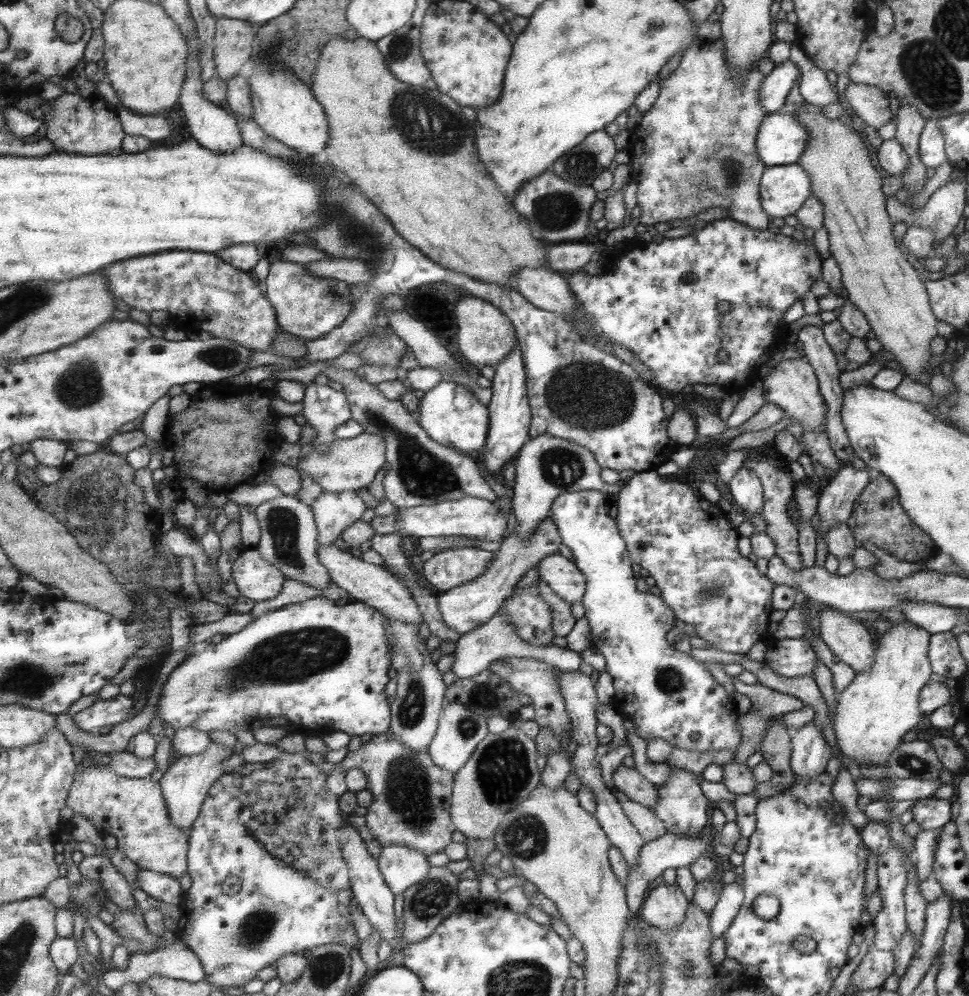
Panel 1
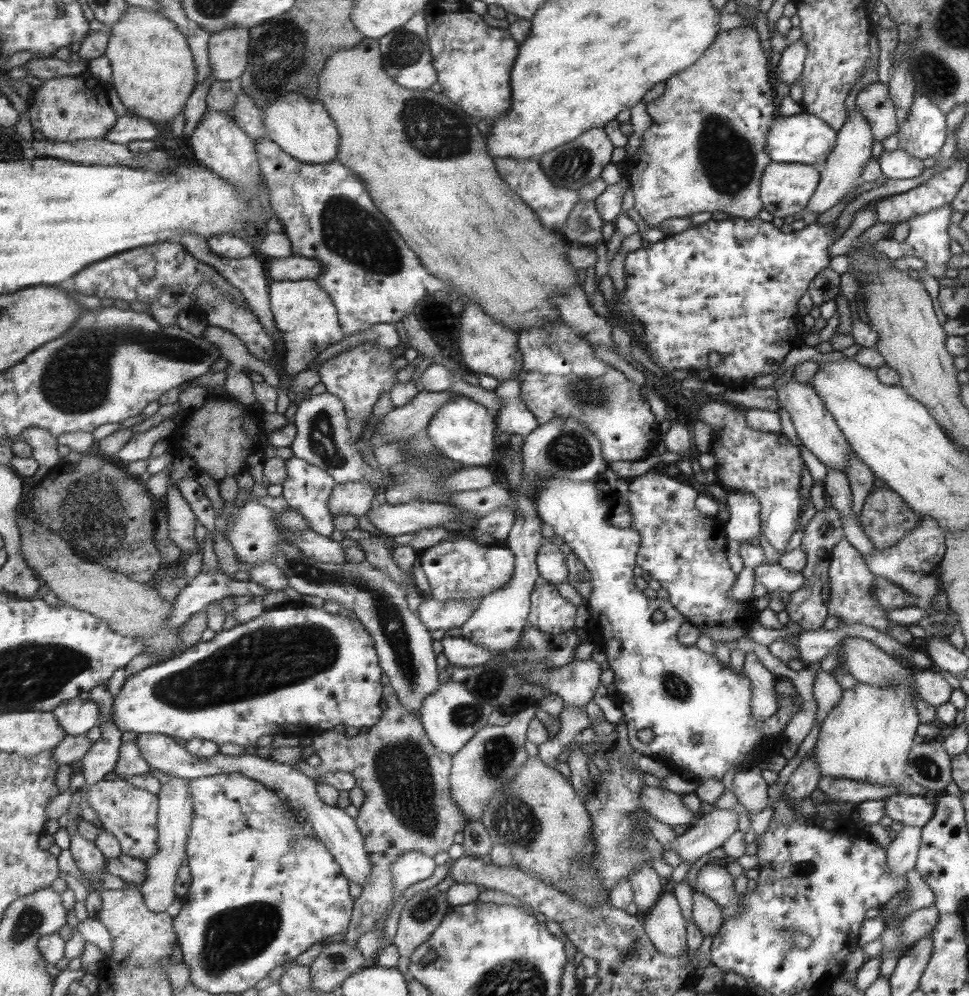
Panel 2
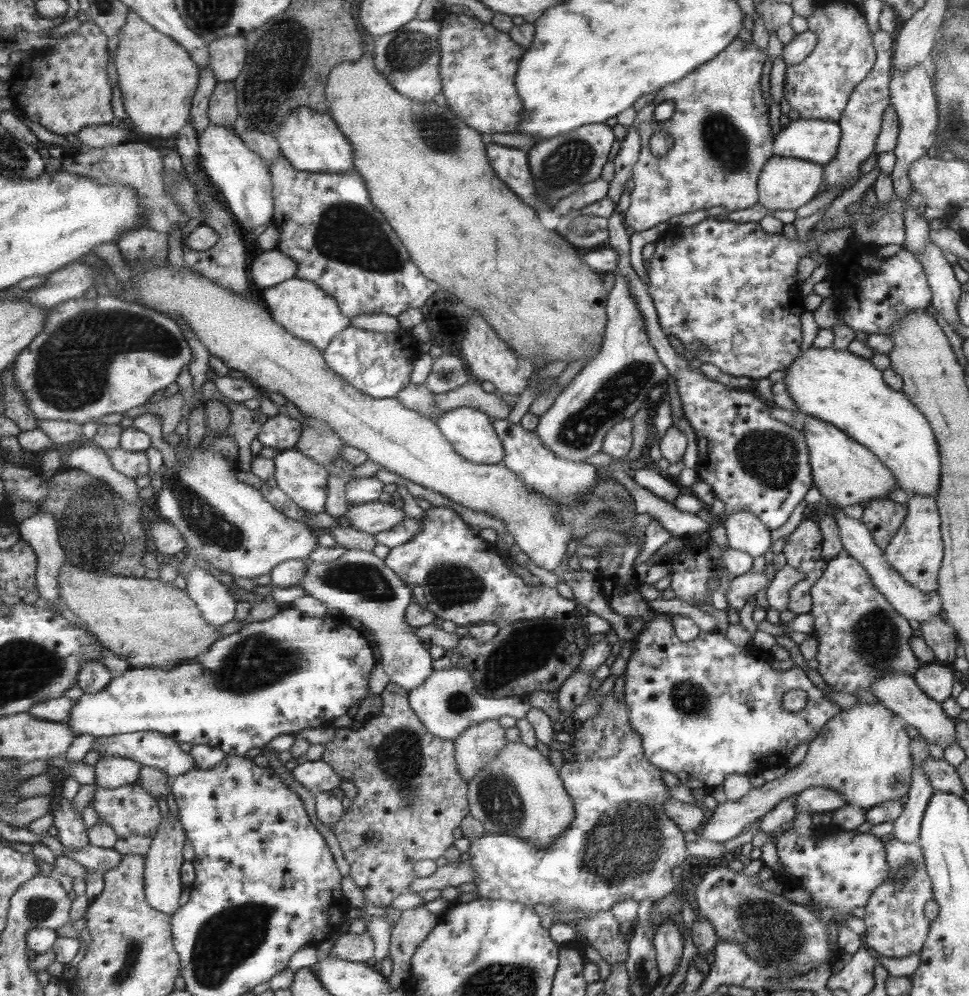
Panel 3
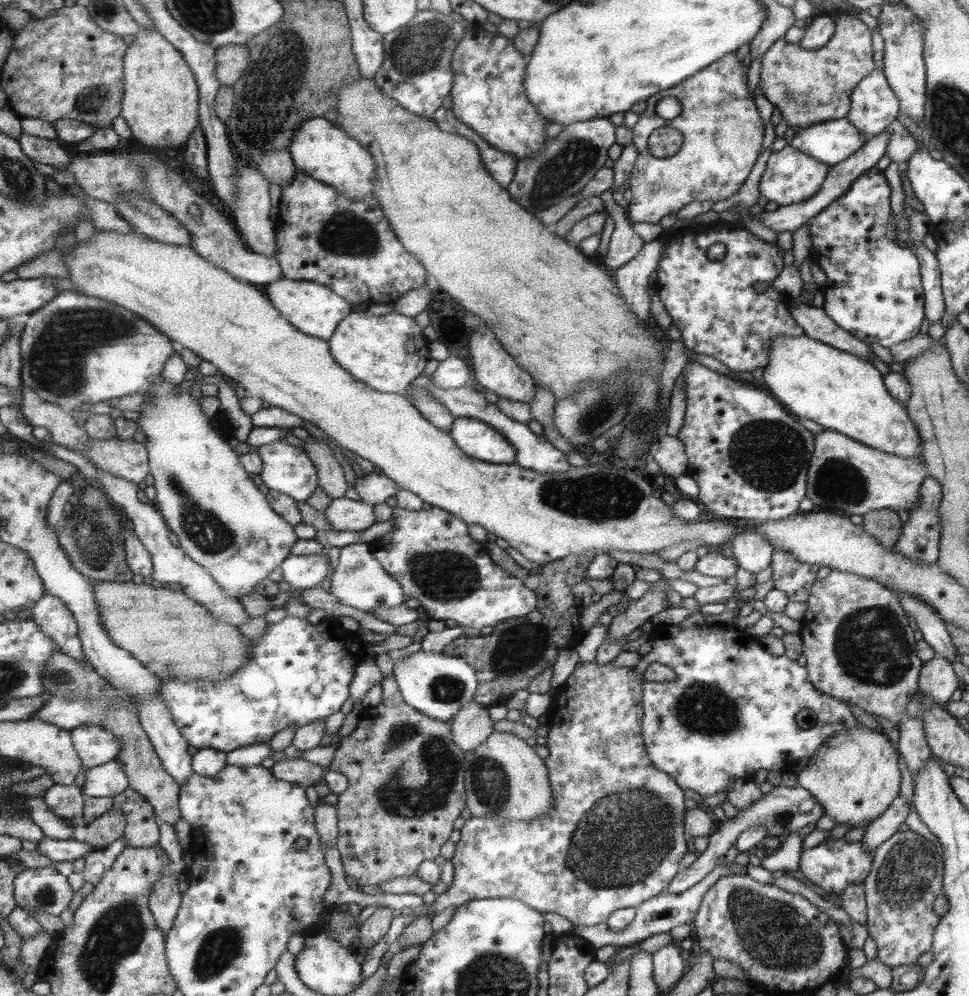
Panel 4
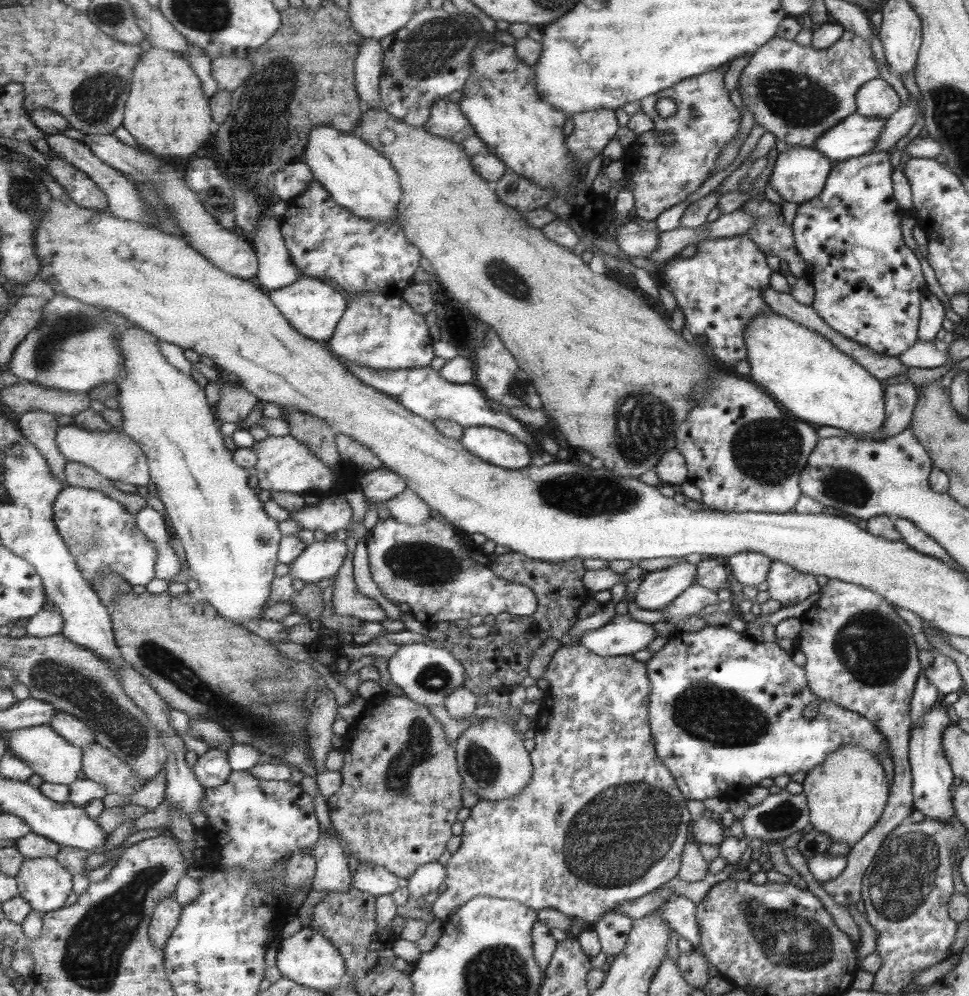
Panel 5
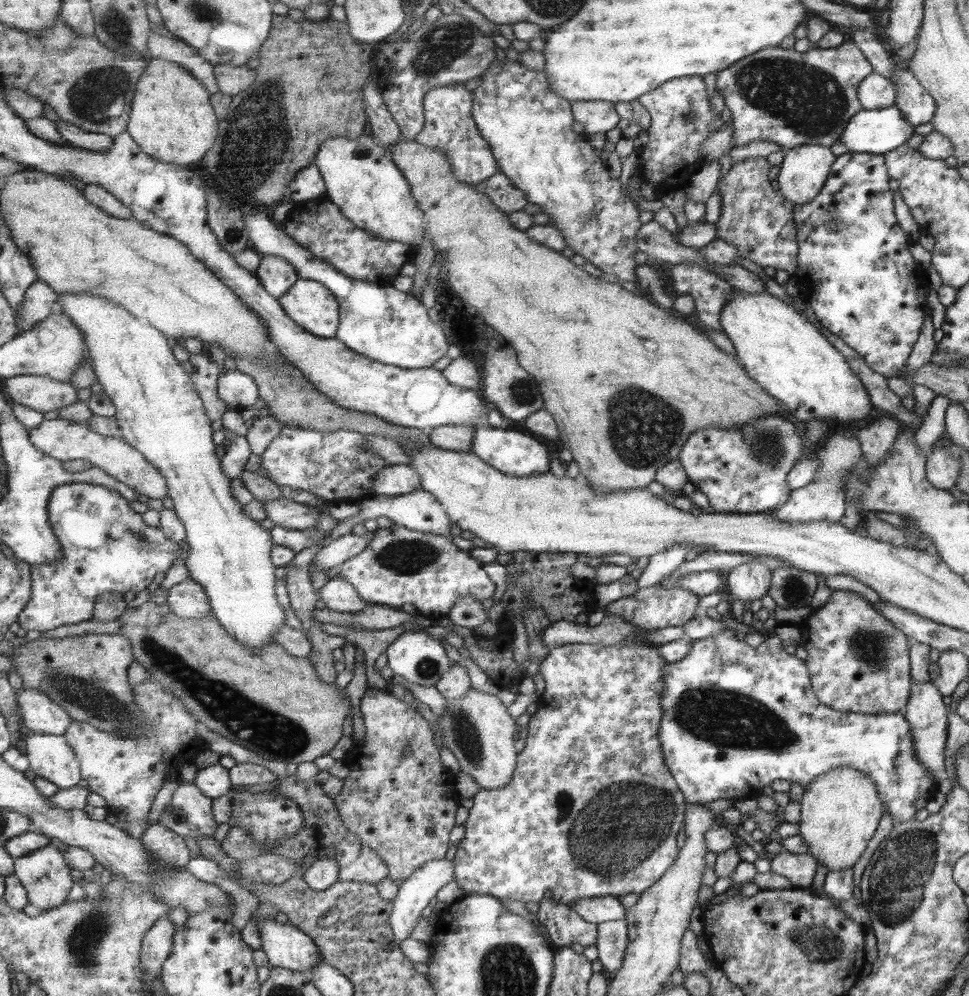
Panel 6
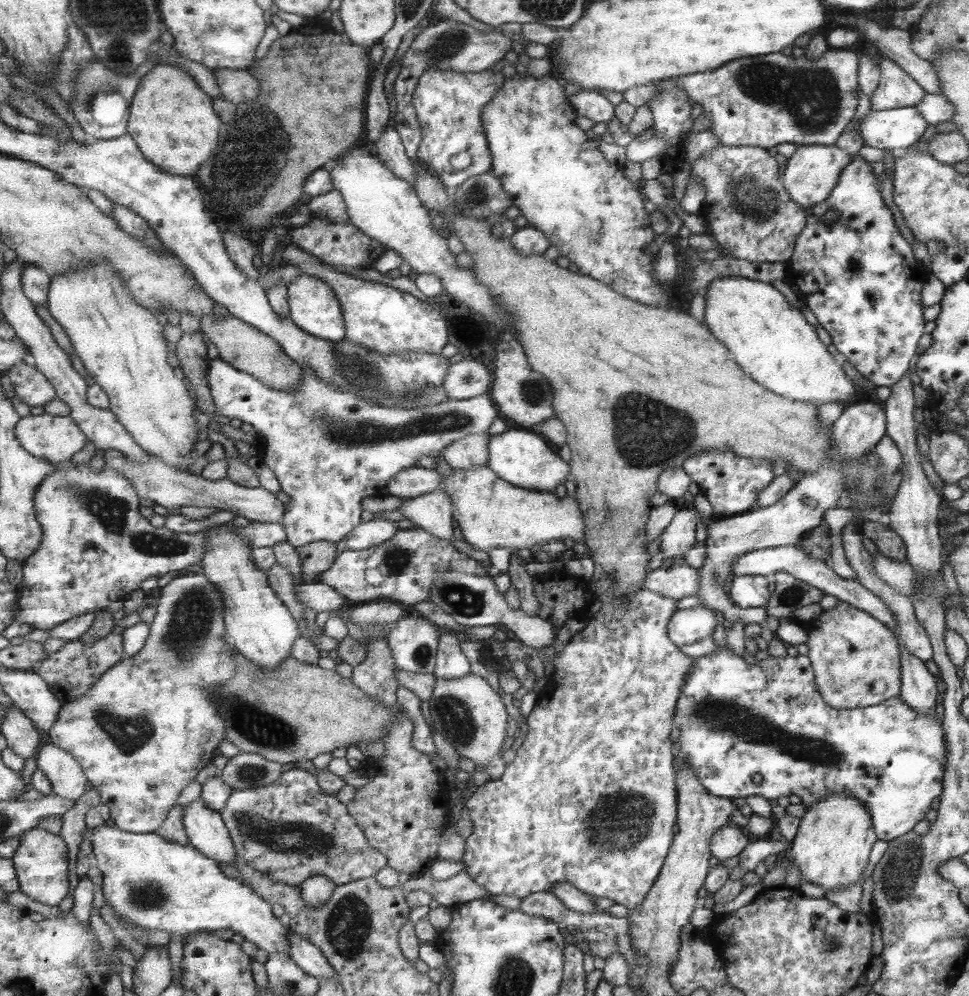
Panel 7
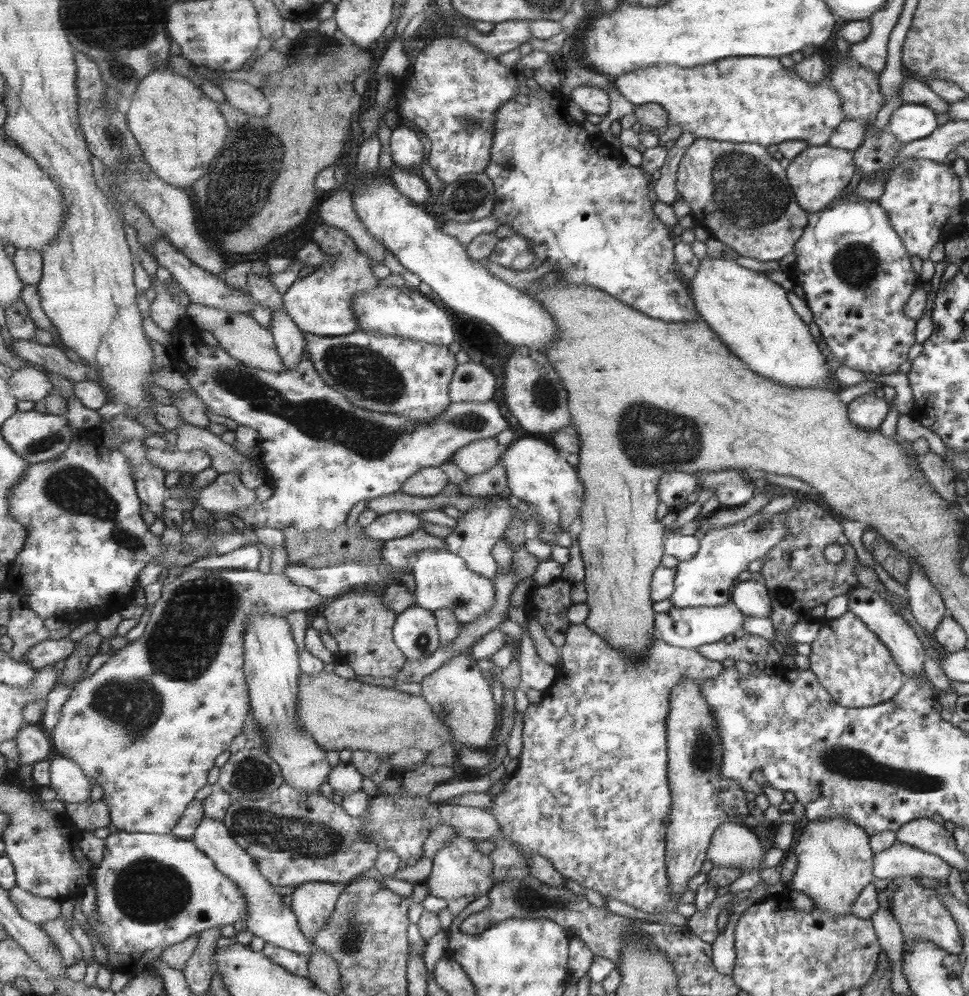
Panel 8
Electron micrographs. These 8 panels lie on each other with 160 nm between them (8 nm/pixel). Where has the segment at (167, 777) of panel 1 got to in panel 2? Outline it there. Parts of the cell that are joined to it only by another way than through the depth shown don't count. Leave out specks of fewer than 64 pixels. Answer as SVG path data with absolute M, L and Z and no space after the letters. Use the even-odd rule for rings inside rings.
M170 778L167 784L160 788L160 812L158 817L158 851L146 862L149 872L140 886L149 910L161 914L177 900L175 884L179 878L179 870L183 868L183 860L188 853L188 840L192 831L195 813L189 790L191 779Z

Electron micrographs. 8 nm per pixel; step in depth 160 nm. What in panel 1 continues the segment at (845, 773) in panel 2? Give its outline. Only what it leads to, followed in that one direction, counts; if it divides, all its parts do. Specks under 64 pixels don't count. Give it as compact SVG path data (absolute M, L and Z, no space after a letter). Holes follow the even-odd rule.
M892 623L885 634L878 635L873 665L867 671L855 672L851 683L838 695L832 722L835 744L841 756L853 760L857 767L861 767L861 764L887 764L892 752L903 743L901 736L909 730L915 730L919 724L922 714L919 708L920 690L931 676L931 667L927 661L929 636L929 632L915 624Z

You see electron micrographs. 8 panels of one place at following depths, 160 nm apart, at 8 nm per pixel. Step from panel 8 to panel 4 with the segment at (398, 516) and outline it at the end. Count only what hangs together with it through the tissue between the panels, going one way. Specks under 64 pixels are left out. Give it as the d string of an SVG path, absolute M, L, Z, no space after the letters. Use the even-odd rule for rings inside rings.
M326 549L321 554L293 556L289 555L281 564L283 570L283 579L288 582L291 589L307 589L326 584L329 576L333 573L329 558L326 555Z

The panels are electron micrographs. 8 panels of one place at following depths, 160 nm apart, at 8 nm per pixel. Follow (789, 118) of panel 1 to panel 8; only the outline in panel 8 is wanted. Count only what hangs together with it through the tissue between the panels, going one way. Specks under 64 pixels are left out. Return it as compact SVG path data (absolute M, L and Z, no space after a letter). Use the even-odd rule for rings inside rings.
M903 103L891 113L888 130L901 143L928 137L937 128L936 113L921 103Z

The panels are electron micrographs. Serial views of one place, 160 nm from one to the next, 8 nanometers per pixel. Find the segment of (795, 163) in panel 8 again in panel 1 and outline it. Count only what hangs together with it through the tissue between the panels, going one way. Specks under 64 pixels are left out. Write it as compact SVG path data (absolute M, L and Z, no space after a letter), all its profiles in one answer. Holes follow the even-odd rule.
M797 164L771 166L760 179L760 203L772 218L795 215L812 195L809 174Z

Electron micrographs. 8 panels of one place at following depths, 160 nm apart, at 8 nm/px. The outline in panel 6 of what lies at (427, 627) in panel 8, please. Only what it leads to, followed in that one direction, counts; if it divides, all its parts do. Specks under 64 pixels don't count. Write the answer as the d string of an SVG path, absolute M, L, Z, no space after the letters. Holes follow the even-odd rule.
M405 631L397 636L384 651L387 657L387 667L393 672L395 680L404 684L417 686L435 686L449 670L449 660L444 649L437 640L423 632Z

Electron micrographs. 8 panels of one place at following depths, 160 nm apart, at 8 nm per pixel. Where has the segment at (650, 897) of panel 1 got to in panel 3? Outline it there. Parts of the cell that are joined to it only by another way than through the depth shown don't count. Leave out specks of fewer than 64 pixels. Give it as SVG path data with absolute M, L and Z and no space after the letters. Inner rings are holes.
M675 921L657 925L652 945L655 947L656 967L661 977L675 972L681 958L683 933Z

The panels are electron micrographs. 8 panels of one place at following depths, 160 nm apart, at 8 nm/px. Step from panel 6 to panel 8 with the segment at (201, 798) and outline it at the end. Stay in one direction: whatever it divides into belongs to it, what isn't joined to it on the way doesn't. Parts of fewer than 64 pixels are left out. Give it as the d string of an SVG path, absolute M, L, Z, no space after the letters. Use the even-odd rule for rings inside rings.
M206 816L191 840L213 859L215 866L237 884L244 894L249 908L246 918L247 928L261 937L265 943L297 951L310 960L315 944L301 932L292 905L283 903L283 897L277 892L278 887L269 882L256 860L236 841L236 838L233 838L232 831L228 830L224 821L213 820Z

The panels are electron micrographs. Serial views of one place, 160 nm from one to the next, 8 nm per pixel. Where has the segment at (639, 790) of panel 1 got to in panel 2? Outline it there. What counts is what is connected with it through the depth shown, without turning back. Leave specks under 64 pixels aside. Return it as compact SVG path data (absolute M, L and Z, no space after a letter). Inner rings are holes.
M645 787L641 792L641 802L641 808L644 808L652 818L667 826L688 827L695 821L677 793L661 788Z

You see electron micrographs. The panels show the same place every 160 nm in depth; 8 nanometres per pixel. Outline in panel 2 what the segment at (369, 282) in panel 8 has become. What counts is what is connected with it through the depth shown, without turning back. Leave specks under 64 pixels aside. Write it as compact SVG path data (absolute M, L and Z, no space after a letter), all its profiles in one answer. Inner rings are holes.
M316 280L272 281L270 284L270 298L272 299L272 311L276 327L279 329L280 335L284 336L282 339L286 344L283 365L285 372L279 376L279 385L276 388L277 394L279 394L276 413L283 414L290 404L286 395L289 382L299 372L306 370L305 368L309 364L313 364L319 358L319 353L323 349L331 346L331 344L341 342L346 334L340 323L338 308L333 303L331 295Z

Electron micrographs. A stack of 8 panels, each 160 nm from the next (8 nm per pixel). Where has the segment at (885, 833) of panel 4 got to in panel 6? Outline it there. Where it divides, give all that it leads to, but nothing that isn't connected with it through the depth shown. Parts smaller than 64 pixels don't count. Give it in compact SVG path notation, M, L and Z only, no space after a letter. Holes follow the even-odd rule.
M831 590L827 602L812 610L797 627L801 634L800 646L807 652L804 663L811 676L813 694L820 703L845 713L893 714L904 710L912 688L905 634L885 620L860 594ZM779 852L770 857L769 872L787 878L793 888L809 888L817 864L807 854Z

